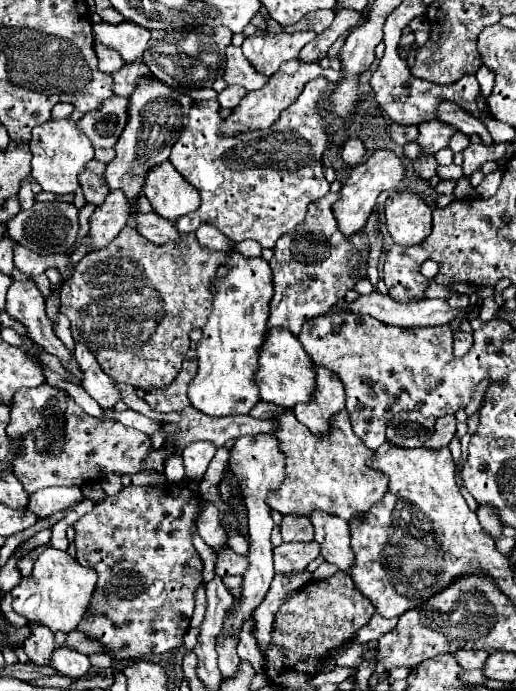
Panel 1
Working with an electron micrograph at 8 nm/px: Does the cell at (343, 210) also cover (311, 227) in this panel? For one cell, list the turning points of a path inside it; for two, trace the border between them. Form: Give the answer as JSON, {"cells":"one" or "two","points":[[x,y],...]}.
{"cells":"two","points":[[338,193],[338,199],[331,209],[341,233],[348,240],[351,240],[357,233],[364,230]]}

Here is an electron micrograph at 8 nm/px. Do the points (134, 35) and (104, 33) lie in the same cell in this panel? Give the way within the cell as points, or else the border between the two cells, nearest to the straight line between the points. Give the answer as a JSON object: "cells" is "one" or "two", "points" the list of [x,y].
{"cells":"one","points":[[119,33]]}

